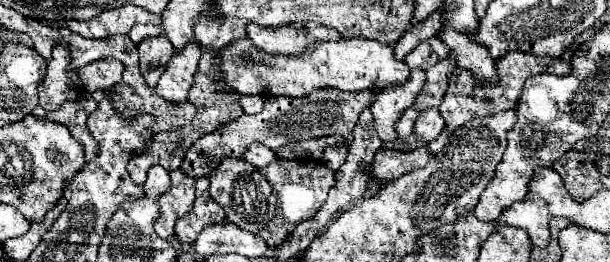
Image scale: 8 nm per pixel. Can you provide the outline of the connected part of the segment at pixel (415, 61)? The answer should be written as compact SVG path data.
M421 42L411 54L407 54L405 64L409 68L427 69L435 66L439 62L439 56L435 54L435 50L429 46L429 42Z

